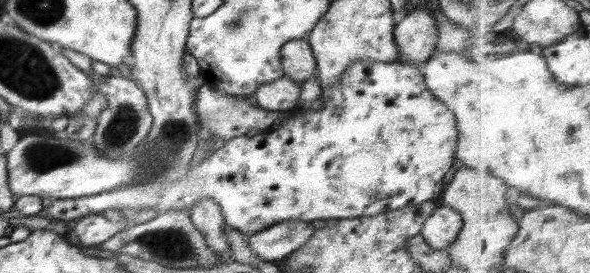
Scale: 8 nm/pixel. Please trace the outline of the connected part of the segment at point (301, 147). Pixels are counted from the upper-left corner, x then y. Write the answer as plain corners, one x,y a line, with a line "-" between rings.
354,60
348,70
342,72
340,80
336,80
330,88
321,90
320,109
287,110
288,118
274,130
260,132
255,137
241,135
217,144
214,151
208,153
200,164
188,169
186,176
179,181
130,184
109,193
54,200
37,217
72,224
91,214
102,215
107,210
189,213
198,201
207,198
215,202
225,223
247,238
282,220
312,222
317,219
376,216
431,201
443,192
444,179
457,165
456,120
452,110
428,90
424,76
416,65
400,61

